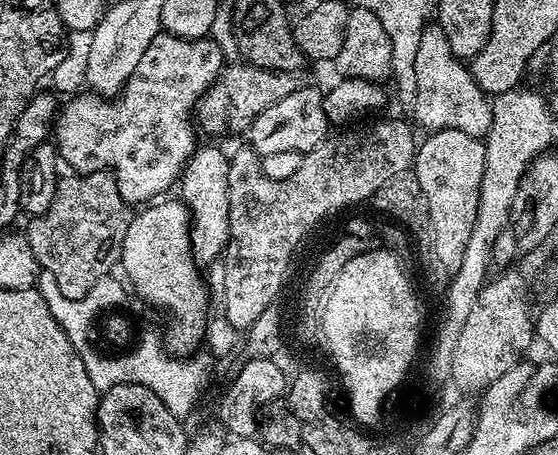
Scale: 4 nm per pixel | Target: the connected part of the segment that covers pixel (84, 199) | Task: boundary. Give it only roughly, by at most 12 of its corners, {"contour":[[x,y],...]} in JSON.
{"contour":[[110,170],[62,175],[25,229],[81,300],[120,263],[133,212]]}

